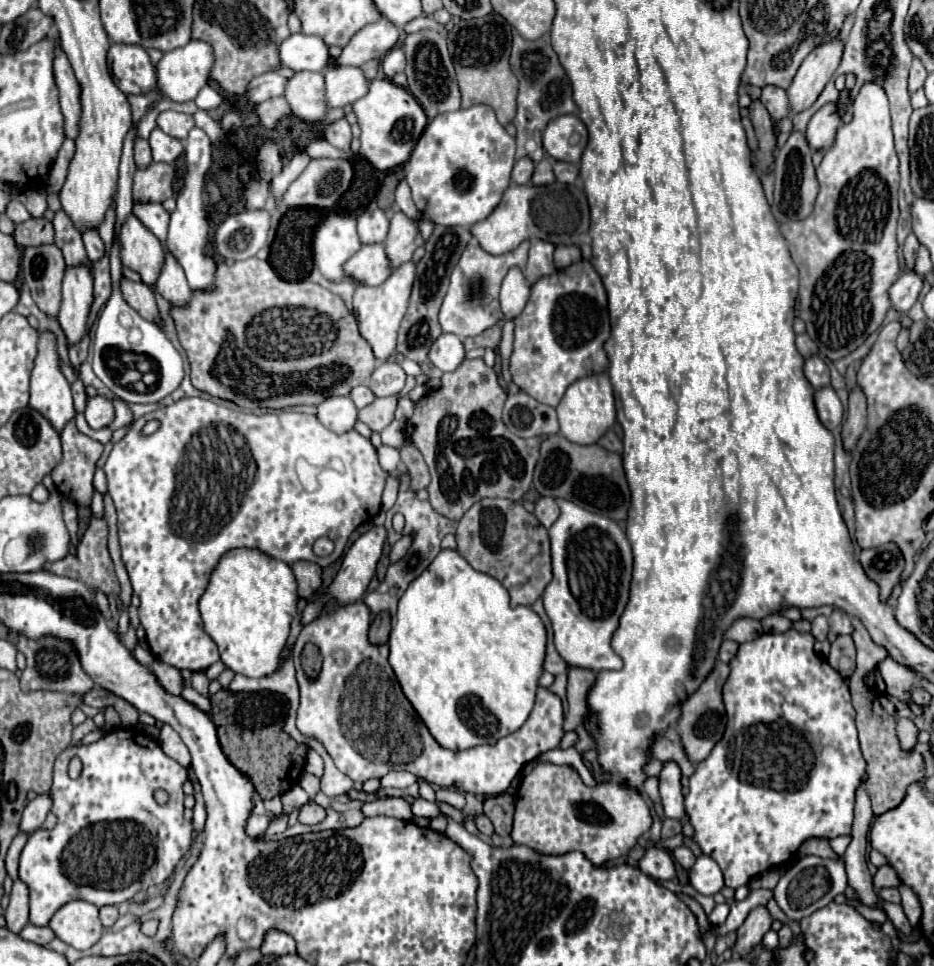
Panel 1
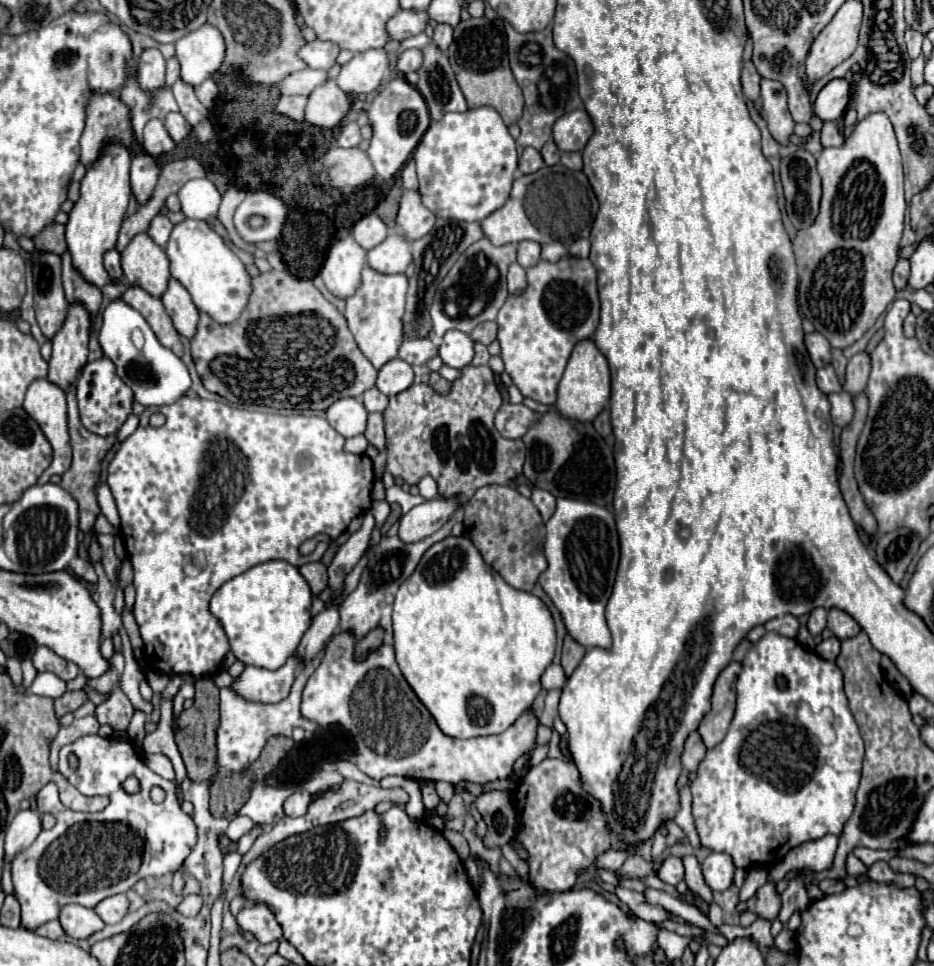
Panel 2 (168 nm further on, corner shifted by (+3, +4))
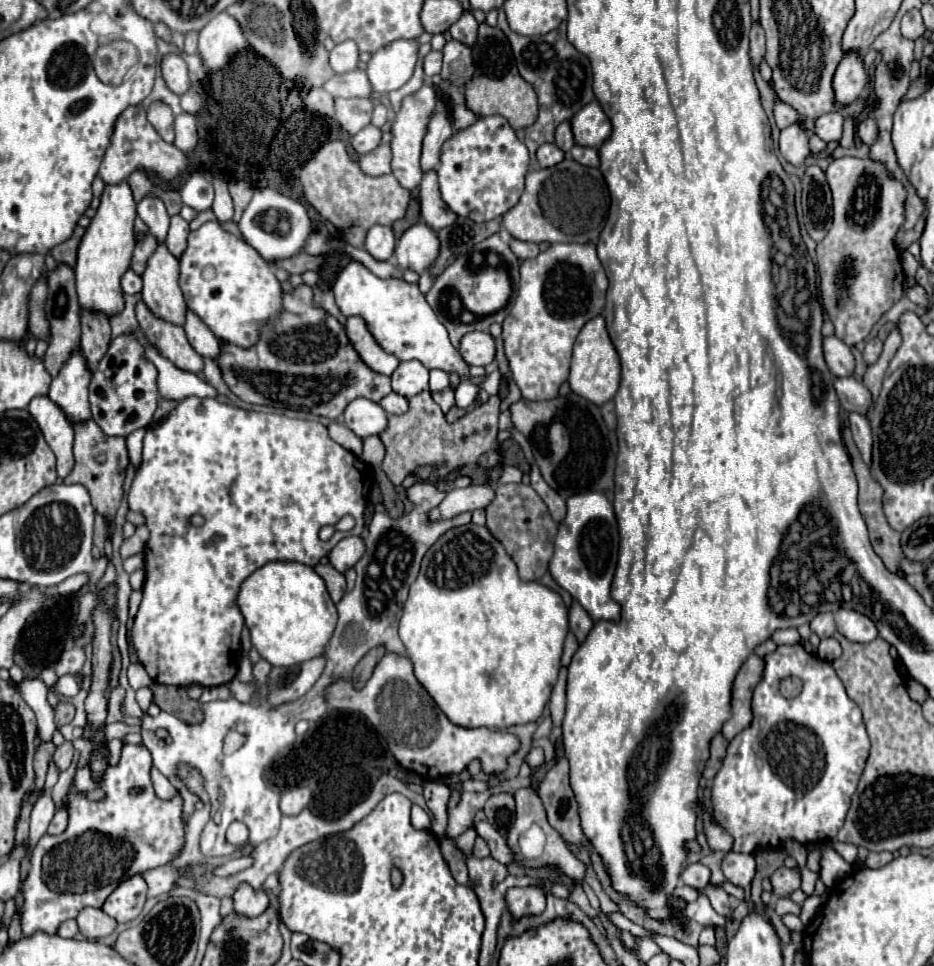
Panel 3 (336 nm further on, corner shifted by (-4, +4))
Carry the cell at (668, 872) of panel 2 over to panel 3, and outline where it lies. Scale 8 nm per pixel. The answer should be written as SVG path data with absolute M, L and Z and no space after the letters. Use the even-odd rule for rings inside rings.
M699 862L685 866L685 870L681 872L681 882L687 884L687 886L691 886L691 888L695 888L695 890L699 890L699 892L705 888L705 884L709 882L709 878L711 878L709 868L703 866L703 864L699 864Z

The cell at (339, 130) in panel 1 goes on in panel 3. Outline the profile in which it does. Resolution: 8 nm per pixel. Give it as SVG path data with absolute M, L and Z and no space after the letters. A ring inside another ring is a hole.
M369 124L363 130L359 130L355 136L351 136L351 146L355 148L357 154L367 154L369 150L379 146L379 140L381 140L381 130Z

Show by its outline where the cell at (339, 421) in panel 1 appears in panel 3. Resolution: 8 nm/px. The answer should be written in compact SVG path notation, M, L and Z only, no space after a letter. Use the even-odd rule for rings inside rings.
M355 398L345 408L341 420L357 436L367 438L367 436L373 436L373 434L381 434L381 430L385 430L387 412L377 402L371 402L367 398Z

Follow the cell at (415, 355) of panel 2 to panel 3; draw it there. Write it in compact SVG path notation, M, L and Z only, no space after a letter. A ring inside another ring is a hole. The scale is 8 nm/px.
M351 260L337 276L333 284L333 294L337 300L337 306L345 316L361 316L365 318L371 334L381 344L381 348L389 354L395 354L399 360L419 360L429 370L445 370L445 372L457 372L463 382L463 400L457 400L459 408L469 408L477 394L479 386L469 382L469 368L459 356L457 348L449 342L445 326L439 322L439 318L433 314L431 306L427 304L425 296L421 294L417 284L409 284L405 280L393 282L377 278L373 272L369 272L361 262Z

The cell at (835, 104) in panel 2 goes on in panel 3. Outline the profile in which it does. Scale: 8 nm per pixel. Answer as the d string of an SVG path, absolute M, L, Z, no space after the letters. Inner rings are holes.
M857 52L845 54L833 76L835 102L839 106L849 106L859 98L865 84L867 84L867 72L863 68L859 54Z

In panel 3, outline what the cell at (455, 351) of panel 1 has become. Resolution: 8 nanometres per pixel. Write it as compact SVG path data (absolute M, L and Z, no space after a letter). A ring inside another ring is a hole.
M469 332L459 342L459 354L469 366L487 366L495 358L495 340L489 332Z

